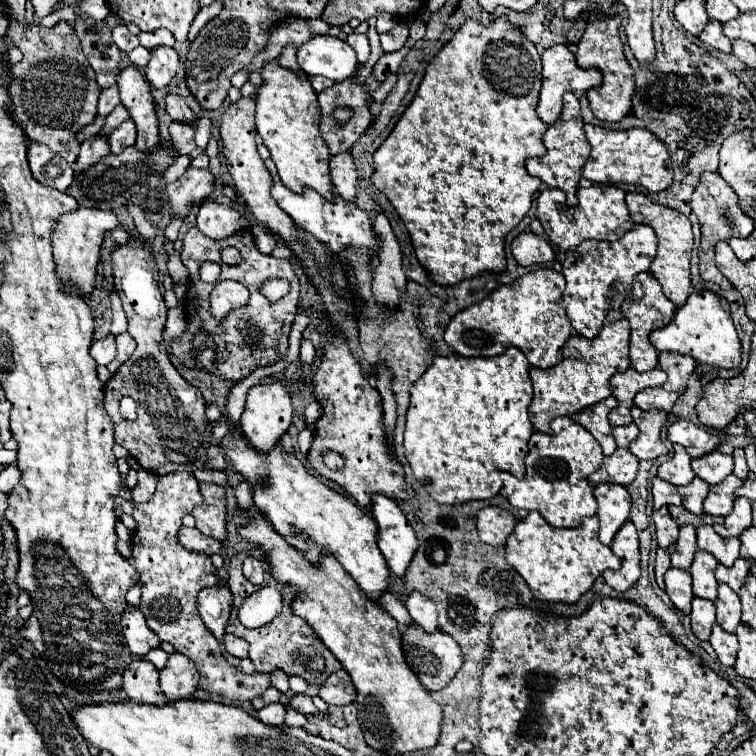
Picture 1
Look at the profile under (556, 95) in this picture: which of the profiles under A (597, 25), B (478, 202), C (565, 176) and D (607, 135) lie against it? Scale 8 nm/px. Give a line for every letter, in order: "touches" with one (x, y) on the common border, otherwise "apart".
A: touches (589, 68)
B: touches (537, 106)
C: touches (561, 106)
D: apart

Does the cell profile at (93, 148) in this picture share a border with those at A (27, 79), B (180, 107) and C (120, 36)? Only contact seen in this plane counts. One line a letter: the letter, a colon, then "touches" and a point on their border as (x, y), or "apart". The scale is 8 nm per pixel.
A: touches (77, 154)
B: apart
C: apart

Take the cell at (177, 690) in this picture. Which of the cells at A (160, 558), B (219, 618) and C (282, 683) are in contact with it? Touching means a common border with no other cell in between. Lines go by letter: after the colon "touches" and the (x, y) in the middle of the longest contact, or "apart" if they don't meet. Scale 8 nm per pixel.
A: touches (193, 663)
B: apart
C: apart

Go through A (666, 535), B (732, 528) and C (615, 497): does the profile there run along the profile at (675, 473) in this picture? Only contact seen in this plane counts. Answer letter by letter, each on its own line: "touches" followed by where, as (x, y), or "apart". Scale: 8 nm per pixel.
A: apart
B: apart
C: apart

